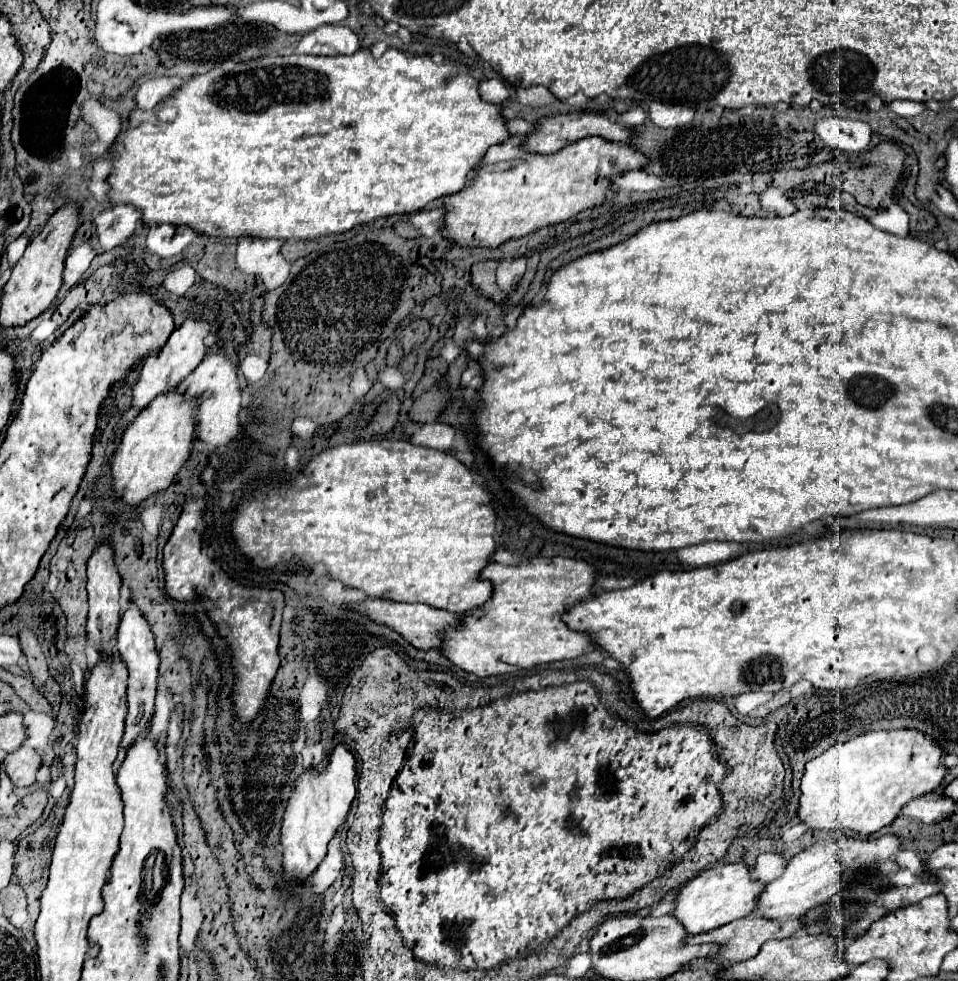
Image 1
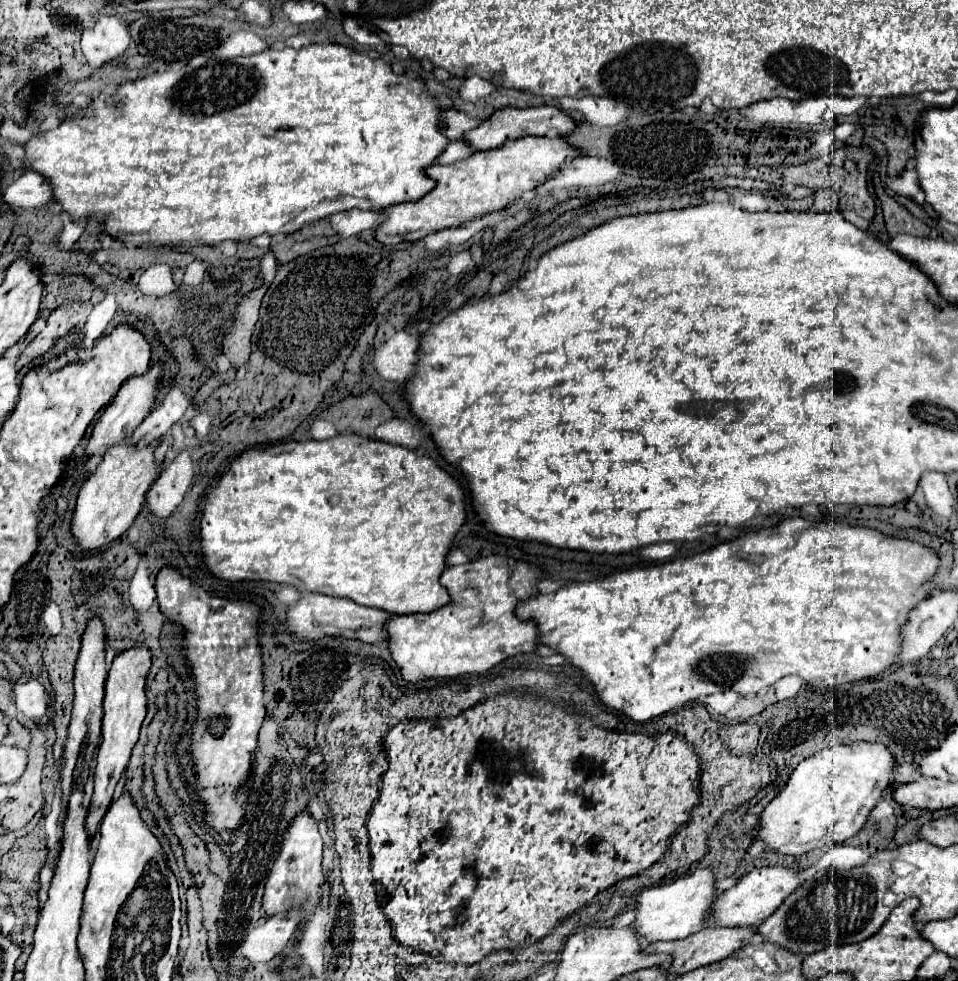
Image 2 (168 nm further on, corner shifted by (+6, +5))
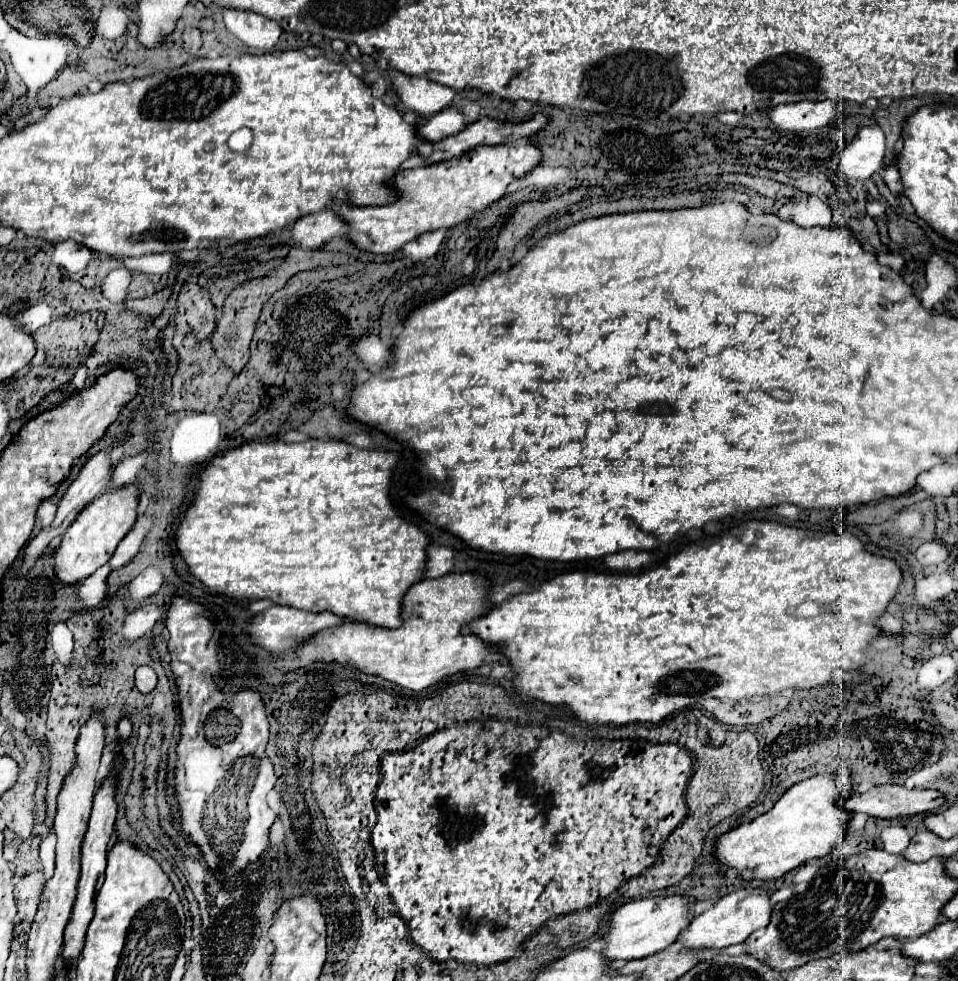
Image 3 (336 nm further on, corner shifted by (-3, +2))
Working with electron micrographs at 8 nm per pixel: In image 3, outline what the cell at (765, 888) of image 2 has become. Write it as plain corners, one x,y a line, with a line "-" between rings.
739,889
735,893
729,893
721,897
713,907
705,909
701,915
693,917
689,927
681,931
677,943
683,949
699,951
699,949
723,949
729,945
743,943
753,931
765,927
771,917
773,905
769,903
769,891
763,889

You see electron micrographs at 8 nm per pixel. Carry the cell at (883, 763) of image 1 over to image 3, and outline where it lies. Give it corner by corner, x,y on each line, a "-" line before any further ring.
841,765
835,775
815,775
791,787
771,811
751,823
743,823
717,837
713,855
721,867
737,871
741,881
779,879
807,859
827,855
847,831
851,813
835,805
837,797
847,799
851,791
851,771

